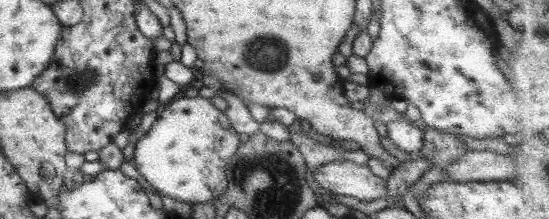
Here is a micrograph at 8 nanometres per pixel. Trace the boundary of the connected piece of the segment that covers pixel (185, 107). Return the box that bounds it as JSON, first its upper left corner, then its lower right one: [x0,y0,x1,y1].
[131,96,239,203]

